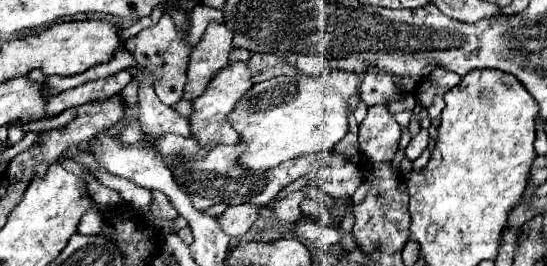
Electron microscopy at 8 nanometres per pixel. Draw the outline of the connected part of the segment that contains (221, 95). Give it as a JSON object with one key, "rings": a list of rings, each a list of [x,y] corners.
{"rings":[[[234,61],[230,63],[224,71],[220,71],[210,85],[206,87],[206,91],[194,99],[194,111],[190,115],[190,125],[192,125],[192,137],[196,141],[202,143],[204,149],[212,149],[216,147],[216,143],[224,143],[224,145],[236,145],[240,143],[240,133],[232,127],[228,115],[232,113],[232,109],[236,107],[236,103],[244,97],[244,93],[254,85],[254,77],[250,71],[248,63],[242,61]]]}

